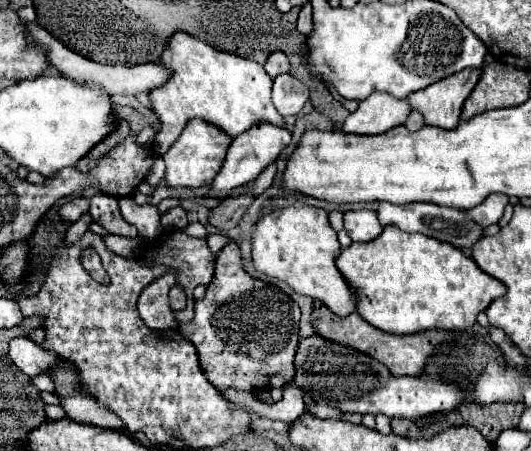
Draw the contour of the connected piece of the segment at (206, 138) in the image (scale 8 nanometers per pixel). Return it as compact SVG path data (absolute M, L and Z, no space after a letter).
M193 120L183 130L183 134L173 142L173 146L163 154L165 162L165 182L171 188L203 188L213 182L217 170L221 168L221 162L225 160L225 150L229 148L231 138L225 138L215 126L209 126L207 122Z

